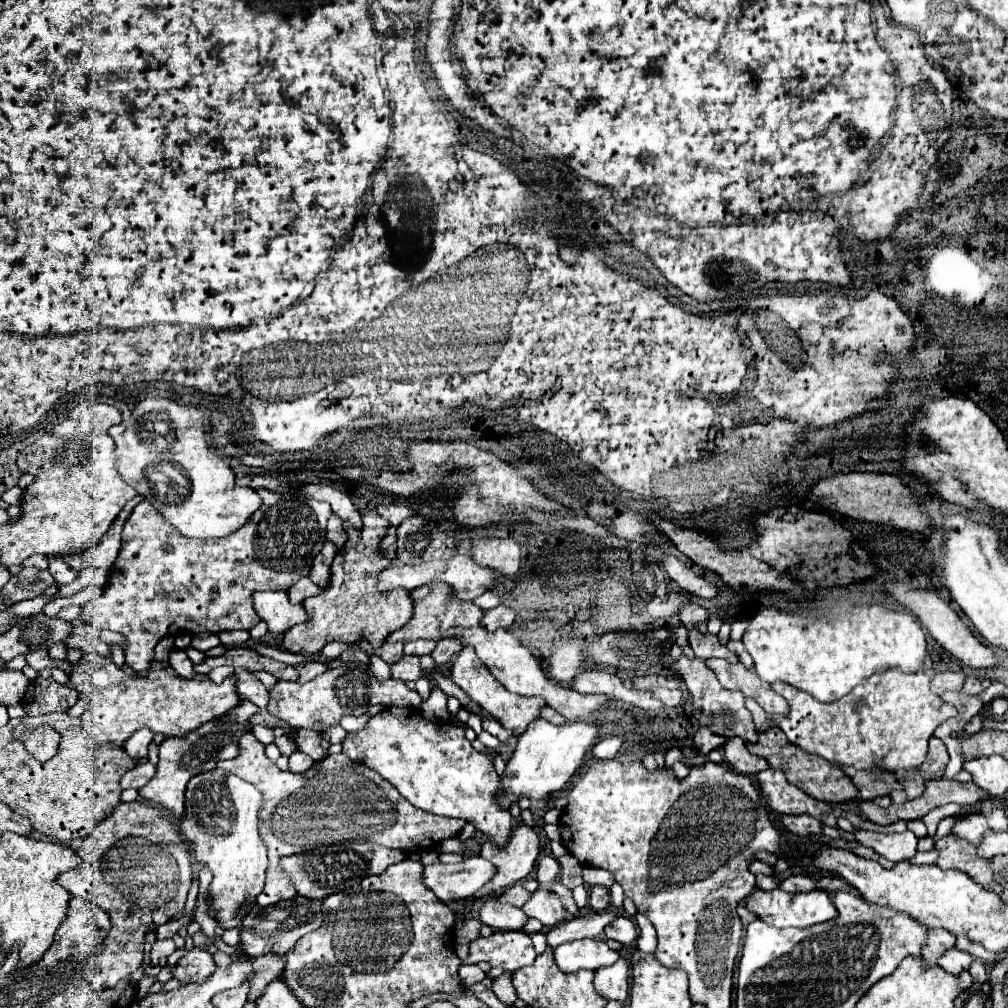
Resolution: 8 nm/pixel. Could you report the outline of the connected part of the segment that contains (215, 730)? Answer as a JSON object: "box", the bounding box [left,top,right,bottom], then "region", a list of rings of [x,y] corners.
{"box":[139,700,259,818],"region":[[[243,700],[235,710],[231,710],[229,714],[215,718],[207,724],[203,724],[199,730],[195,730],[193,734],[187,734],[183,738],[165,738],[159,746],[159,764],[157,764],[157,772],[155,776],[139,790],[139,796],[143,800],[153,802],[159,808],[165,808],[165,812],[173,818],[181,818],[185,812],[185,786],[189,782],[189,778],[213,770],[217,766],[217,762],[221,760],[229,760],[235,758],[237,752],[237,742],[243,736],[245,724],[249,722],[249,718],[257,712],[259,708],[249,702]]]}

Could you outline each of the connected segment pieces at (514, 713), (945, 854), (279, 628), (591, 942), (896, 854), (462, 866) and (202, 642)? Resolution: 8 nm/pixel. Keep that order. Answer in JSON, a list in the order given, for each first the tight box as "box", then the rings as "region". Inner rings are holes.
[{"box":[451,648,546,736],"region":[[[463,648],[457,654],[457,660],[453,662],[453,670],[451,670],[451,680],[475,702],[479,704],[483,710],[487,710],[491,716],[495,716],[495,720],[501,722],[501,726],[505,730],[511,730],[513,736],[519,736],[525,732],[525,728],[529,726],[529,722],[537,720],[541,716],[541,708],[546,702],[541,697],[519,696],[509,692],[507,688],[503,688],[501,682],[497,682],[495,676],[491,676],[491,672],[483,666],[483,662],[479,662],[475,650]]]},{"box":[935,834,1003,894],"region":[[[947,834],[939,840],[935,840],[935,848],[939,852],[939,858],[935,862],[939,868],[961,870],[967,876],[971,876],[977,884],[981,884],[985,890],[993,890],[993,892],[1001,894],[1003,888],[997,882],[993,882],[989,862],[977,856],[973,844],[959,840],[953,834]]]},{"box":[253,590,307,634],"region":[[[283,590],[255,592],[253,608],[263,622],[267,622],[267,630],[271,634],[283,634],[295,624],[307,622],[307,612],[303,606],[293,606]]]},{"box":[555,938,619,970],"region":[[[583,938],[573,942],[563,942],[555,948],[555,962],[561,970],[599,970],[611,966],[619,960],[619,952],[611,950],[601,938]]]},{"box":[853,830,917,862],"region":[[[855,830],[853,836],[859,844],[873,848],[877,854],[885,856],[891,862],[909,860],[917,852],[917,838],[911,830],[905,830],[901,834],[877,834],[869,830]]]},{"box":[423,856,495,902],"region":[[[483,856],[463,858],[459,864],[433,864],[423,870],[423,884],[437,894],[443,902],[457,902],[467,896],[473,896],[483,888],[495,868]]]},{"box":[191,634,219,650],"region":[[[193,634],[193,640],[191,640],[191,646],[195,646],[197,650],[209,650],[213,646],[219,646],[219,636],[217,634]]]}]

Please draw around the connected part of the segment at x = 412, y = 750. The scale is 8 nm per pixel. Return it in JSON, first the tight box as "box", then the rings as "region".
{"box":[343,706,513,846],"region":[[[391,706],[369,718],[363,730],[349,732],[343,740],[343,752],[355,762],[379,772],[403,798],[411,800],[413,806],[471,822],[475,830],[489,836],[495,846],[507,846],[513,832],[513,818],[509,810],[497,804],[499,776],[491,758],[471,746],[463,728],[451,722],[427,720],[417,708]]]}

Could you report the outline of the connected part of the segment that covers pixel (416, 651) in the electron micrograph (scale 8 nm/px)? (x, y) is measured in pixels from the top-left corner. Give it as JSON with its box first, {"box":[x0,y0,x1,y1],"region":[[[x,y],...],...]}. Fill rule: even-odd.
{"box":[405,640,435,656],"region":[[[427,640],[409,642],[409,644],[405,644],[405,654],[407,656],[423,656],[423,654],[431,654],[433,648],[435,648],[435,642],[427,642]]]}

